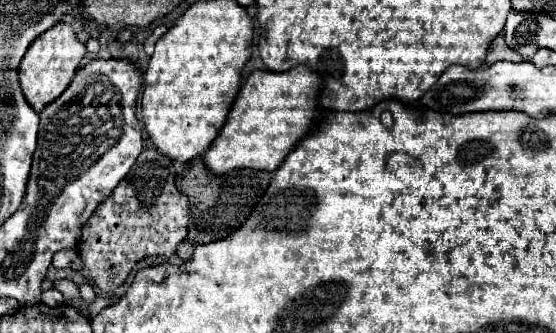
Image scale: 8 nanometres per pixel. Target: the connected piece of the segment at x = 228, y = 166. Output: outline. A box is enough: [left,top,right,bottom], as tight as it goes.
[203,66,323,174]

